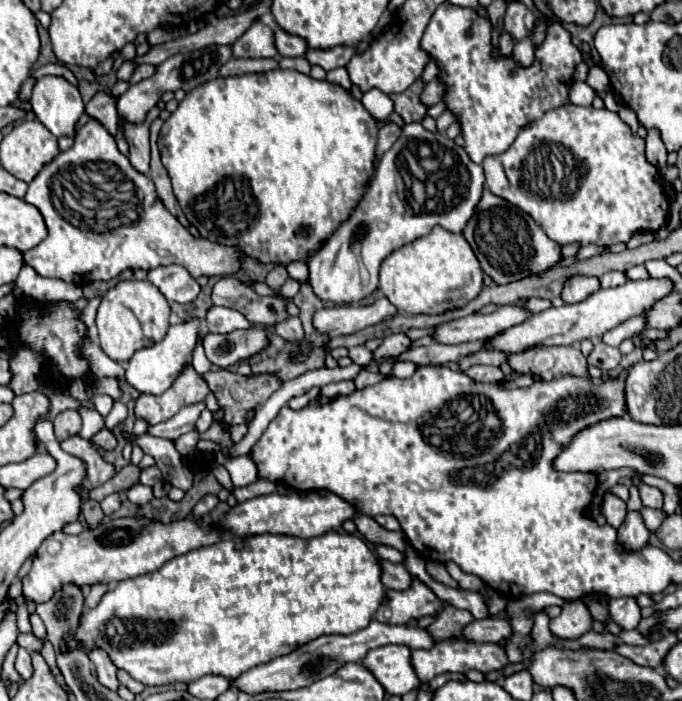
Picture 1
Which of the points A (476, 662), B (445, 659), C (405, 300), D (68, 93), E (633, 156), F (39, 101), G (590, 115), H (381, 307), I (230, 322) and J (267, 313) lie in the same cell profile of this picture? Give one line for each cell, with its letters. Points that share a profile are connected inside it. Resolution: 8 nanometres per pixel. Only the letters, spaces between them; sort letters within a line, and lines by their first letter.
A B
C
D F
E G
H
I
J

